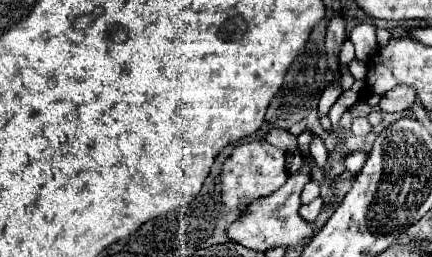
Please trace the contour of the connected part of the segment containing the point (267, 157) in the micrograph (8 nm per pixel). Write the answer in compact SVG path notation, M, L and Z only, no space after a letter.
M253 140L247 144L235 146L233 154L227 156L223 170L219 174L221 202L223 202L225 210L235 212L239 216L249 208L249 204L253 200L259 200L263 196L277 192L289 176L289 172L285 168L285 156L287 154L281 148L275 148L275 146L267 144L265 140Z

